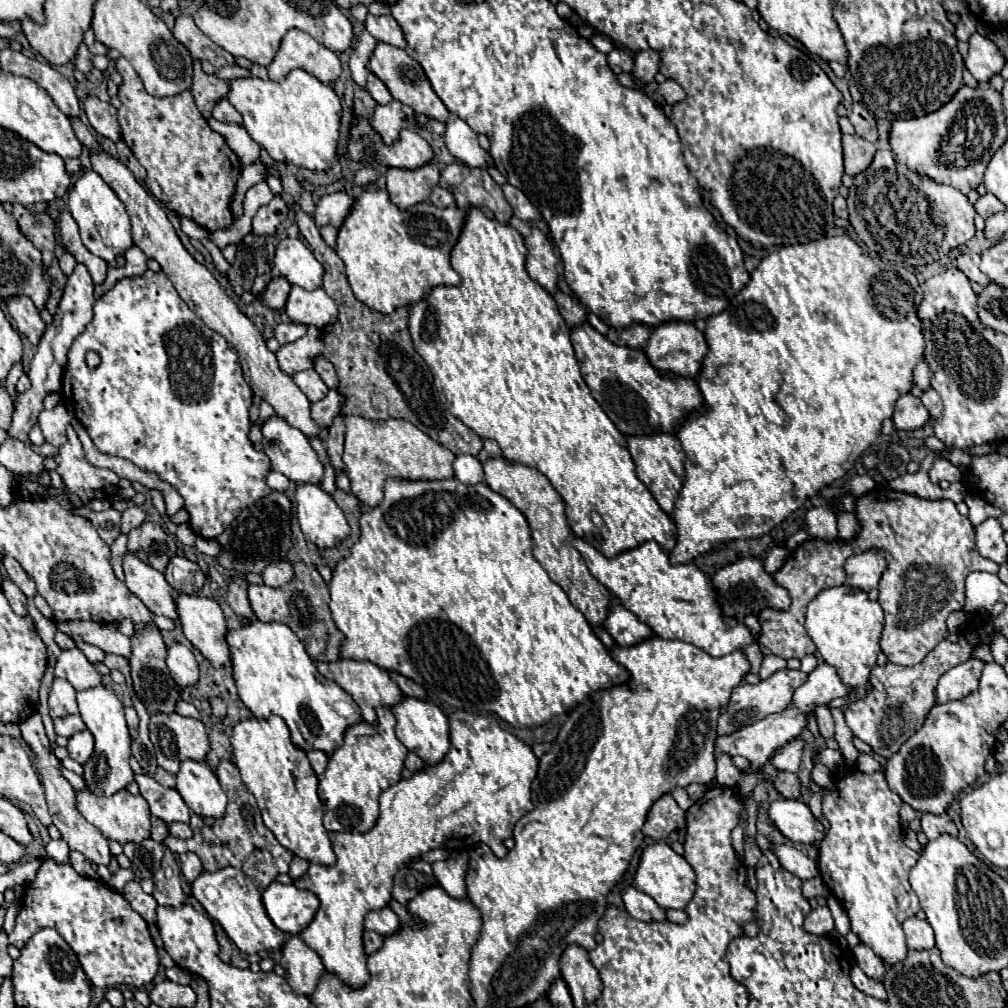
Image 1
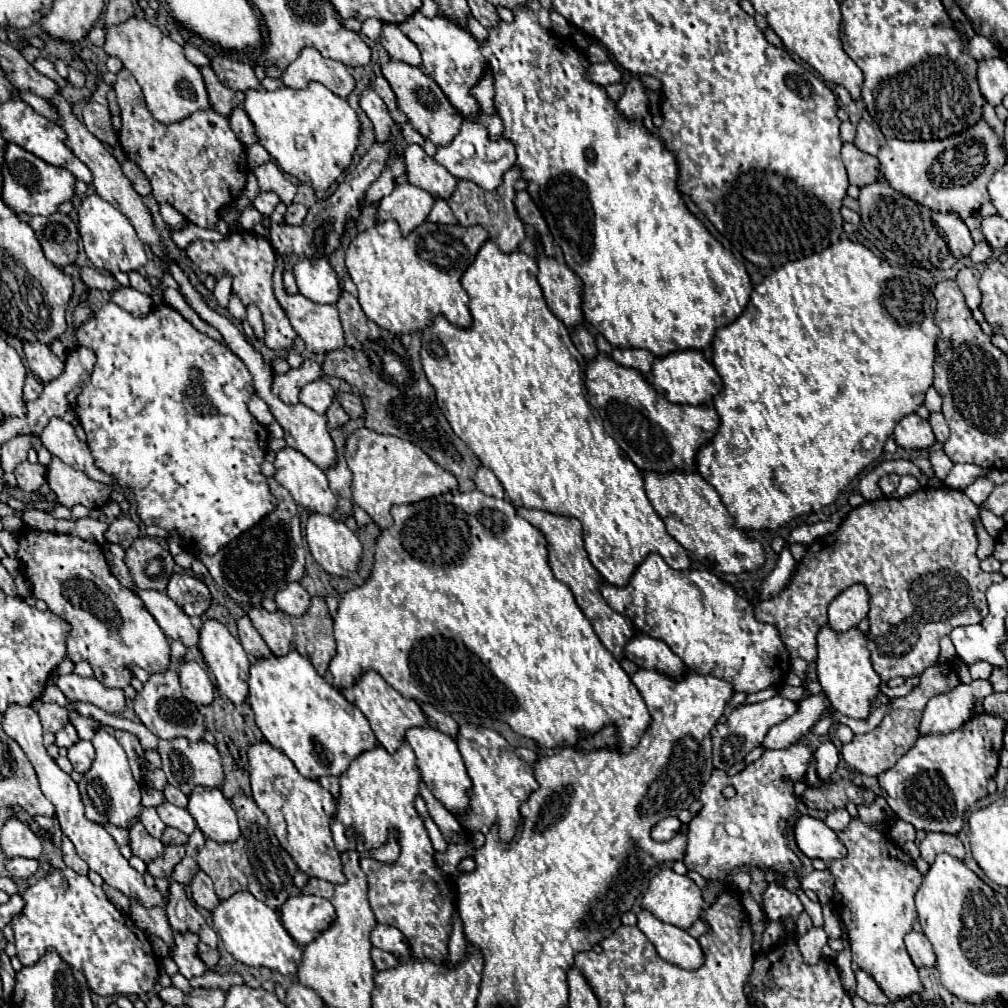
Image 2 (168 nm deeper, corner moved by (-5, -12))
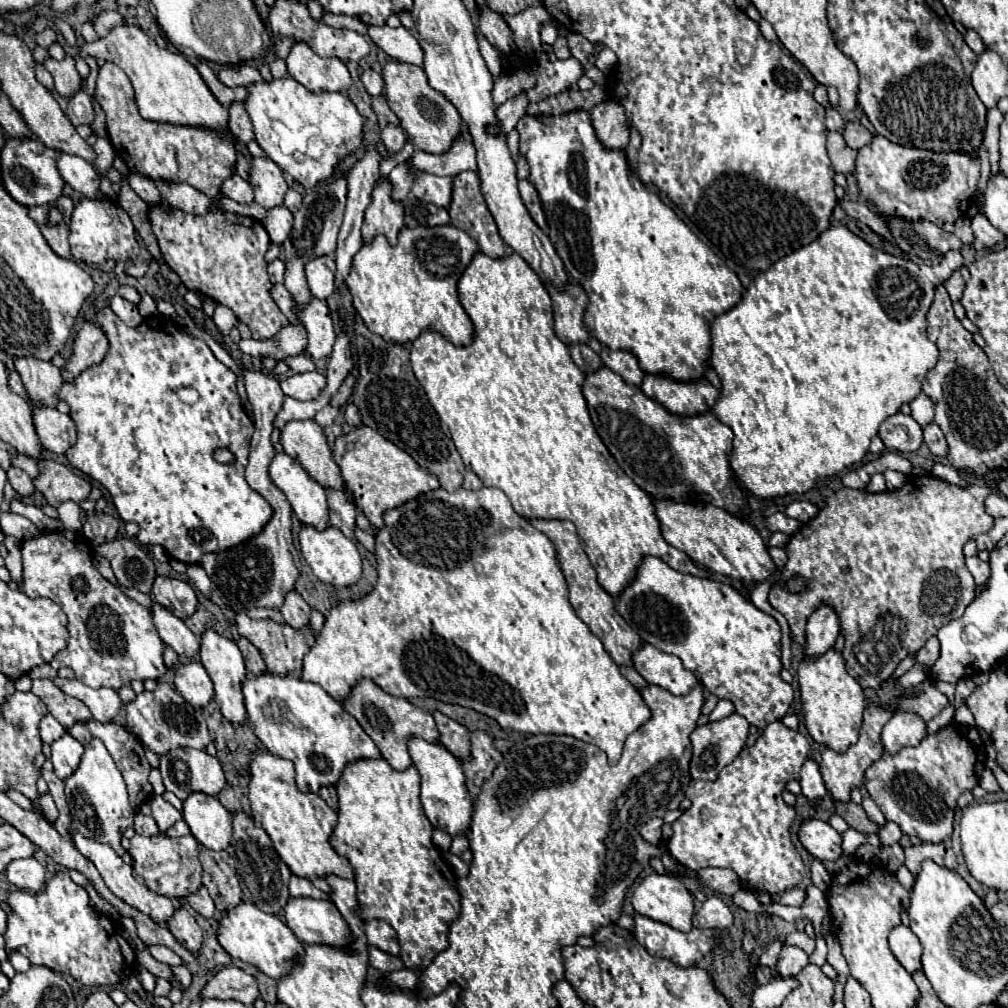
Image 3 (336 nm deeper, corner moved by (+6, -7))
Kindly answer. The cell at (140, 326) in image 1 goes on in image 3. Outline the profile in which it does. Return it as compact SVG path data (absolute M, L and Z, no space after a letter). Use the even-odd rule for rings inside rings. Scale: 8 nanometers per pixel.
M104 307L102 311L98 311L94 321L106 331L108 341L110 341L110 351L108 351L108 355L104 357L104 361L100 365L94 365L94 367L82 371L72 381L62 383L60 399L64 399L70 405L70 417L74 419L74 423L78 427L78 441L66 451L68 463L72 467L80 469L84 475L96 479L98 483L102 483L110 491L112 503L114 503L118 515L122 517L122 521L126 521L126 523L134 521L140 527L136 539L142 545L152 547L152 545L158 543L158 545L162 545L166 549L166 553L170 557L186 563L186 565L196 565L196 563L200 563L202 555L206 555L206 553L220 553L220 551L226 551L230 547L236 547L236 545L256 537L264 529L264 525L270 521L272 507L270 507L270 503L262 495L258 495L254 489L250 489L250 485L244 479L244 467L248 463L248 449L250 449L250 439L252 439L252 433L254 433L254 425L252 425L250 417L244 413L240 397L238 397L238 391L236 391L238 375L234 371L230 371L224 363L220 363L204 341L200 341L200 339L196 339L196 337L192 337L188 333L182 333L178 323L174 323L174 321L162 317L162 315L146 317L142 321L142 325L132 329L132 327L126 327L122 323L122 319L118 319L110 307ZM182 387L194 387L198 391L200 399L196 403L192 403L192 405L180 401L178 399L178 389L182 389ZM216 447L228 447L236 455L236 461L232 465L218 463L214 459L214 455L212 455Z

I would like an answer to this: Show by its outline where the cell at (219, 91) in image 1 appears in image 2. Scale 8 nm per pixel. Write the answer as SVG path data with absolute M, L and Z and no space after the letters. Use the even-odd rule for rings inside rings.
M201 68L201 74L203 74L203 80L205 80L205 86L207 86L207 94L209 94L209 102L211 102L211 108L219 114L219 116L229 116L231 110L233 110L233 96L235 92L231 88L225 88L215 72L211 68Z

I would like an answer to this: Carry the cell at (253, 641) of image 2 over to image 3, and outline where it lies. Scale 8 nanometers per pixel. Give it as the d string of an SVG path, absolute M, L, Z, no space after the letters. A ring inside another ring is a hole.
M244 637L238 641L238 647L240 647L242 657L244 657L244 661L246 661L248 673L250 673L250 675L264 675L264 673L266 673L266 665L264 665L264 661L262 661L260 651L258 651L248 639L244 639Z

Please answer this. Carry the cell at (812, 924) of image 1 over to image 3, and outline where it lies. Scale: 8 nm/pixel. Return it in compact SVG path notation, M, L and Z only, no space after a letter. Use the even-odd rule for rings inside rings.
M784 945L782 953L778 957L778 963L776 963L776 975L778 975L778 979L786 979L792 975L798 975L802 971L802 967L806 967L806 965L808 965L808 955L802 949Z

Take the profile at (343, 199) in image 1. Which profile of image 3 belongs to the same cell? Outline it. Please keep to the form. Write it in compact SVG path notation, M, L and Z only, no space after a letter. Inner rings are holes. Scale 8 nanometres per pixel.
M388 123L388 125L382 129L382 143L386 145L388 153L398 153L398 151L404 147L404 143L406 143L406 133L404 133L404 129L398 127L398 125Z

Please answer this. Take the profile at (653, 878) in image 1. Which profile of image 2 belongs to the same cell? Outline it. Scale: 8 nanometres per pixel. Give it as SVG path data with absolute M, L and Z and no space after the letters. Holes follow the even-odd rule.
M661 868L649 882L643 908L655 918L687 930L701 916L701 888L689 876Z

